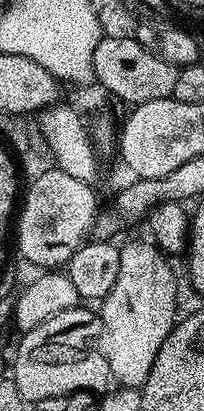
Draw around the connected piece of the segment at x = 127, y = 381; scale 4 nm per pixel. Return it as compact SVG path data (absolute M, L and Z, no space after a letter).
M127 243L119 247L121 265L117 272L117 282L102 299L101 307L101 339L103 354L109 361L112 380L119 387L142 389L149 377L149 369L153 369L153 361L157 361L157 349L165 345L165 337L175 328L175 298L179 295L179 287L175 284L175 271L170 267L168 256L164 255L154 243Z

